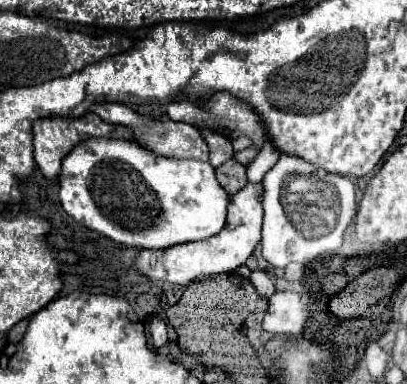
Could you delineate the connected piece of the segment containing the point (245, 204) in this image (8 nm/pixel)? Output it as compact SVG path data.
M261 182L247 184L243 190L239 190L237 194L233 194L229 198L227 224L219 234L215 234L207 240L201 240L201 242L177 244L177 246L163 248L163 250L141 250L135 258L135 270L149 278L169 280L173 284L187 286L197 278L231 272L237 266L243 266L245 260L253 254L255 244L261 240L263 206L259 206L259 186L261 186Z

